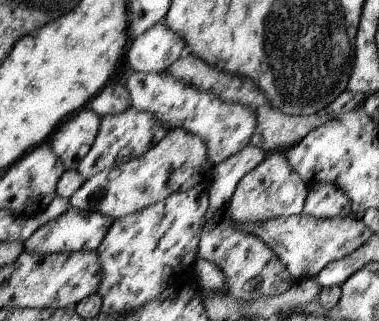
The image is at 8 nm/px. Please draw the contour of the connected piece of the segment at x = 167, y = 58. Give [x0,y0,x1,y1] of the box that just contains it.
[127,22,186,72]

